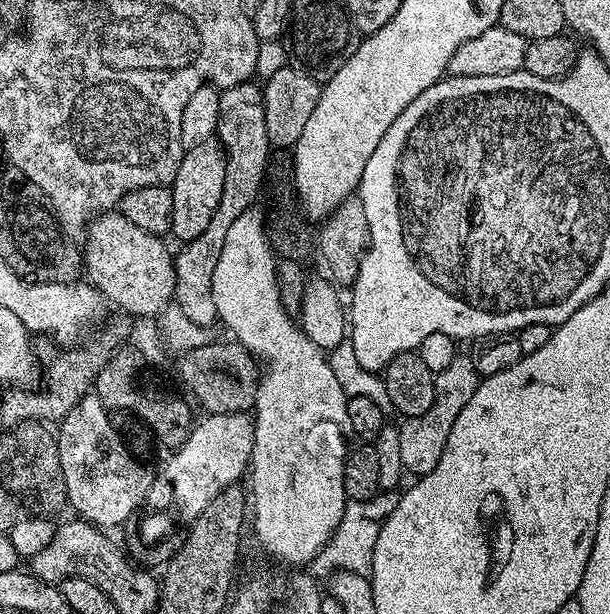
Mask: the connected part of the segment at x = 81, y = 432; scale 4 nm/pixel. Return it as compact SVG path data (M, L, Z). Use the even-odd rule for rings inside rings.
M89 393L66 413L64 419L59 421L60 431L55 432L58 461L62 461L62 477L68 494L67 506L73 507L77 511L75 514L81 520L101 529L119 528L126 517L139 512L144 499L146 503L149 498L154 478L153 468L150 469L146 464L139 463L128 452L127 445L120 440L119 433L112 428L111 417L113 418L109 408L105 407L102 400L95 393Z

